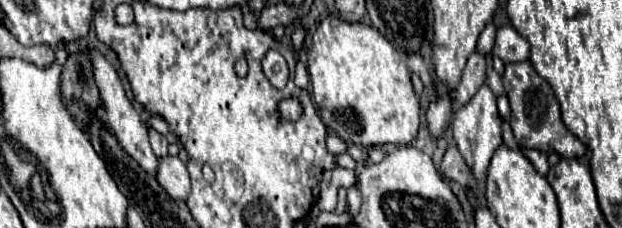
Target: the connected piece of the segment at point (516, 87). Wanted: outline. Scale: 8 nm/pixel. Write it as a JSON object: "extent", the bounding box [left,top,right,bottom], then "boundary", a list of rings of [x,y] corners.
{"extent":[502,61,586,159],"boundary":[[[530,61],[522,63],[508,63],[502,75],[504,91],[510,99],[510,109],[512,109],[512,131],[518,147],[522,149],[540,149],[540,151],[556,151],[564,159],[580,159],[586,153],[584,143],[568,131],[568,127],[562,121],[560,113],[560,103],[548,85],[546,79],[542,79],[536,69],[532,67]]]}

